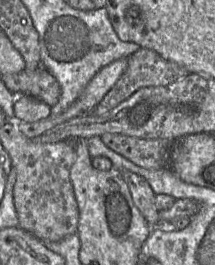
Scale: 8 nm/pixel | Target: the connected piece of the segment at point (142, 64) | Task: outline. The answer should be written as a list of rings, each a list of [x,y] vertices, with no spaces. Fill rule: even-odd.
[[[139,48],[127,59],[125,72],[91,112],[93,115],[110,113],[141,88],[166,86],[189,74],[184,67],[146,48]]]

